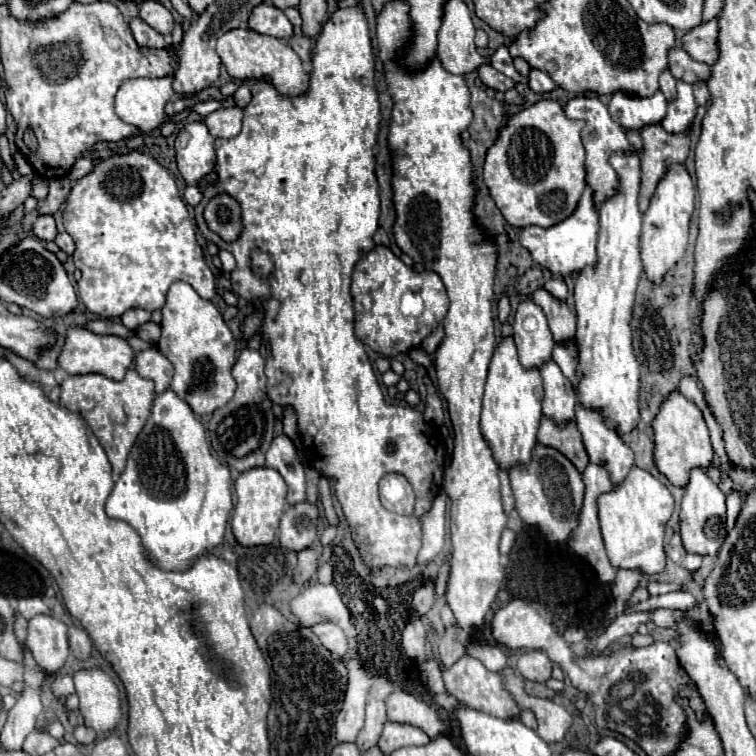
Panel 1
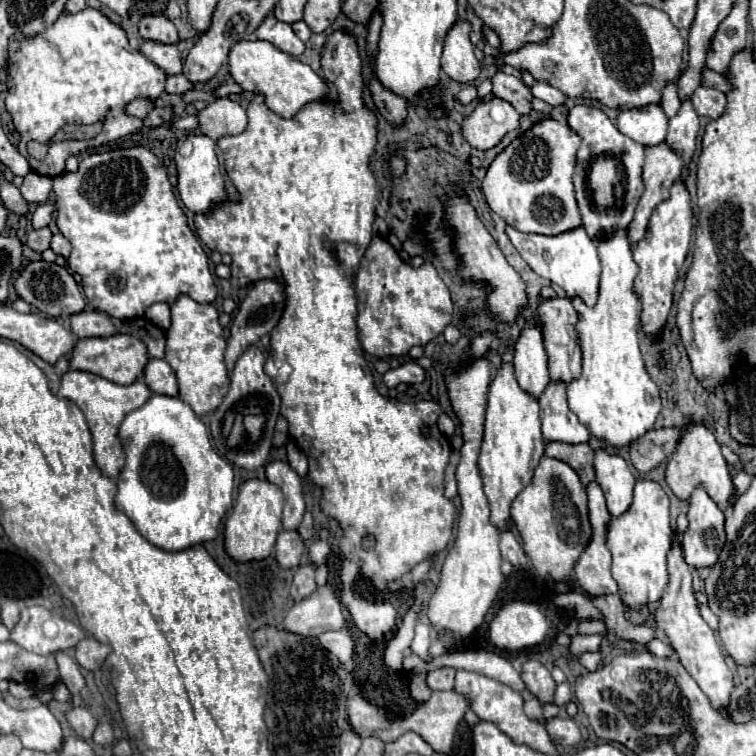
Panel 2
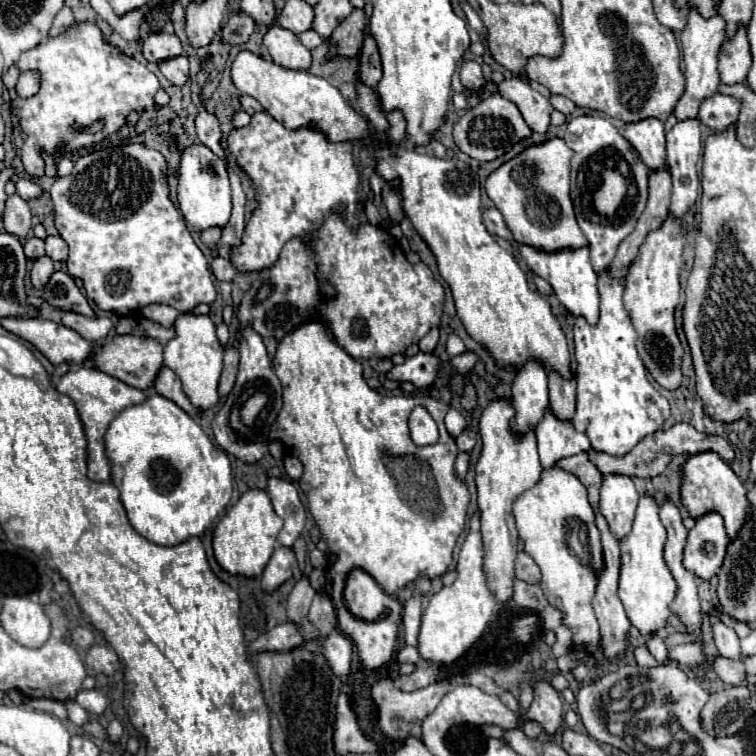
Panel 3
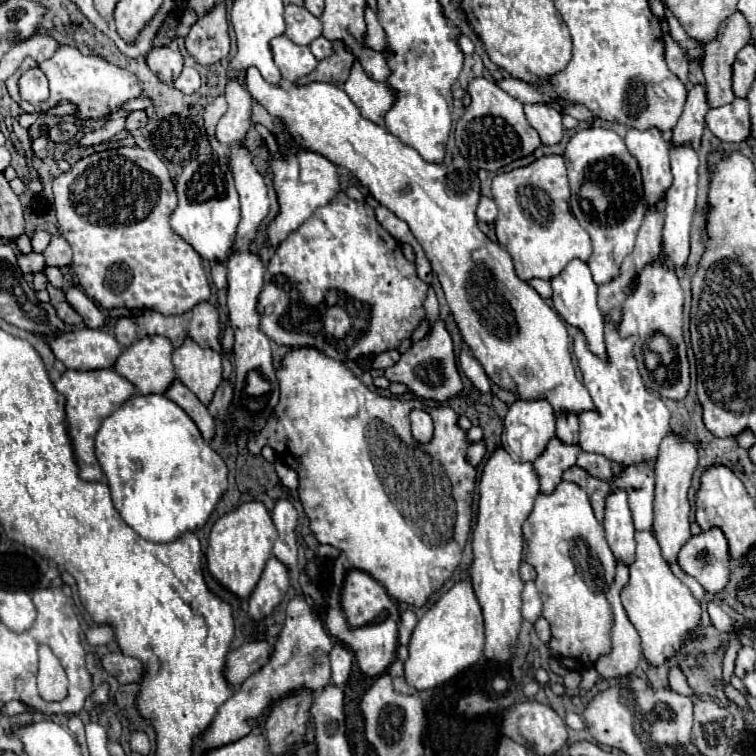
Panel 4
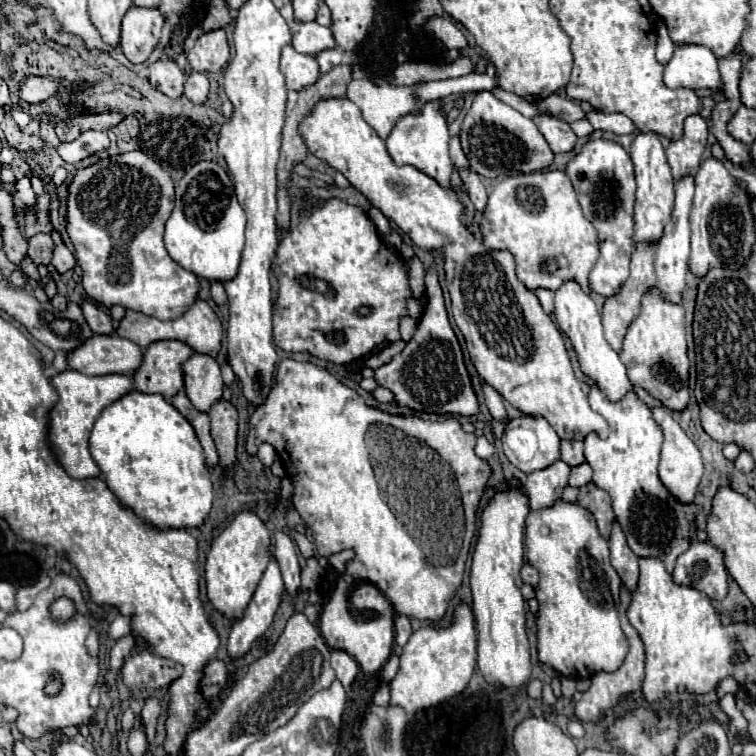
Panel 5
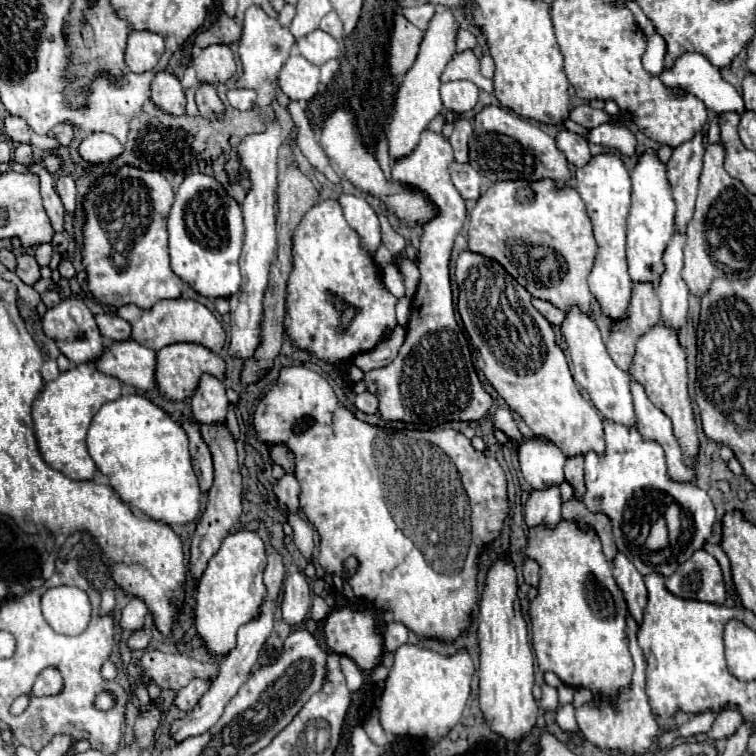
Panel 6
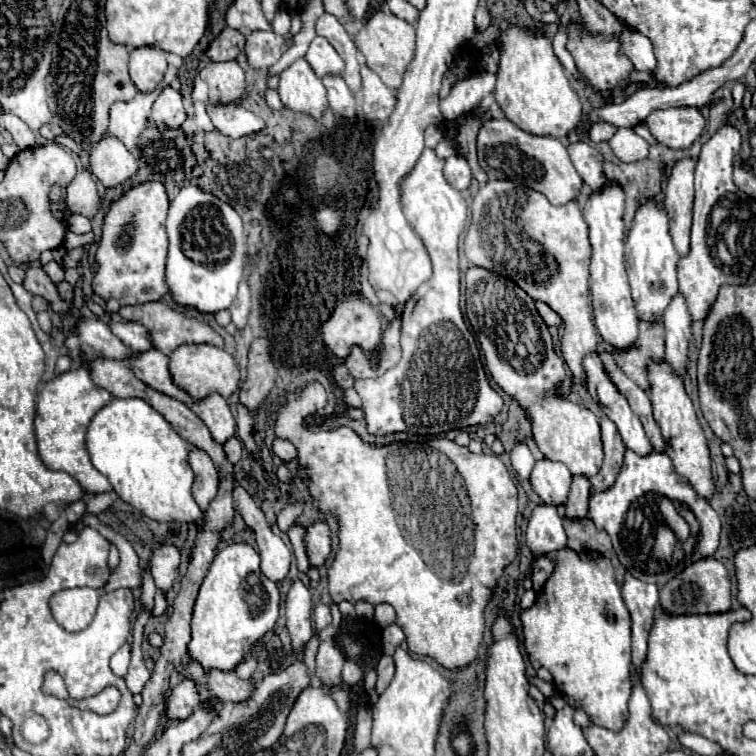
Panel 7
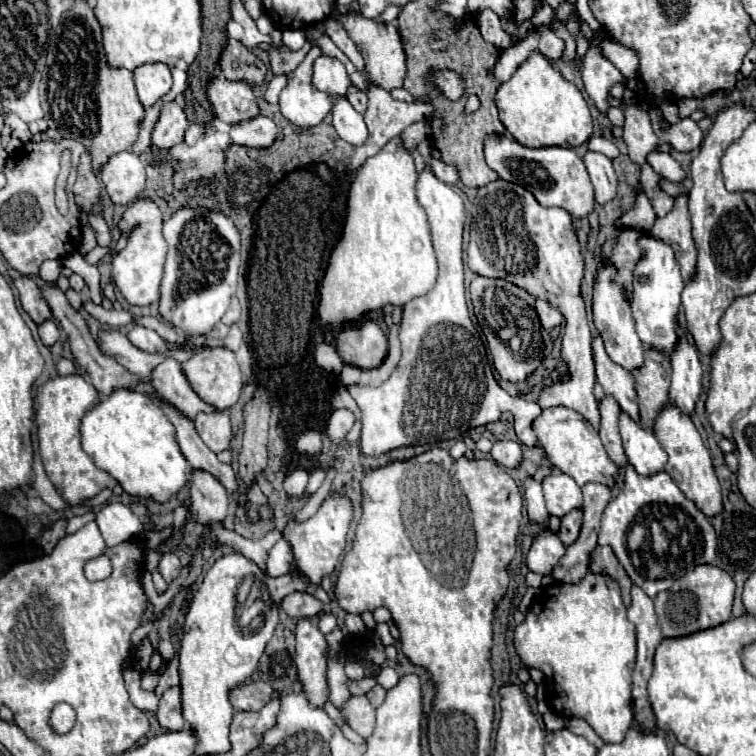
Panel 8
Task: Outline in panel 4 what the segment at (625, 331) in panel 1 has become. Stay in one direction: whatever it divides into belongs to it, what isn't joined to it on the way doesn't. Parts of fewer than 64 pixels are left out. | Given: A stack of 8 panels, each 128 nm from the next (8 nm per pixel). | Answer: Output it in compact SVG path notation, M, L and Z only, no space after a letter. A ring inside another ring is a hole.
M656 128L650 130L628 130L626 146L630 154L638 160L644 200L646 206L658 204L658 200L666 198L666 192L672 184L670 160L668 160L668 142ZM606 322L606 352L608 352L606 360L600 360L588 350L586 340L580 332L574 336L574 352L584 376L584 386L588 388L592 402L596 406L596 412L580 414L580 448L586 452L602 454L608 460L624 466L608 484L612 486L612 490L624 490L628 494L634 528L638 532L644 532L644 530L654 532L654 464L658 456L658 446L662 438L670 432L670 424L668 424L670 412L658 394L652 394L650 390L646 390L640 378L640 372L636 368L636 360L632 356L632 346L634 346L634 338L620 338L620 334L608 322Z

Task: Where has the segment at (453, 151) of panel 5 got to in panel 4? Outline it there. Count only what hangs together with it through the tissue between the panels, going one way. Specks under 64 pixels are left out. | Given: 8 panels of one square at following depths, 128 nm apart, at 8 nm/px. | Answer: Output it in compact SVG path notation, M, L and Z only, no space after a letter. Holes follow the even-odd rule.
M248 68L246 86L258 104L262 104L272 116L278 116L286 122L298 146L328 158L336 166L348 168L376 202L386 206L408 224L410 232L426 252L432 270L438 274L462 340L470 346L472 356L482 364L484 372L496 386L514 392L516 396L526 396L526 400L538 400L538 396L542 396L542 400L550 400L556 418L558 408L570 408L574 414L582 414L594 408L590 394L574 374L570 338L564 320L540 298L540 294L530 284L516 278L508 250L488 240L488 236L478 228L476 204L480 198L480 180L472 174L470 166L460 154L454 156L452 166L424 162L416 150L404 146L396 136L388 134L386 128L380 128L374 122L362 118L348 94L334 84L312 82L310 86L292 84L282 88L268 84L256 68Z

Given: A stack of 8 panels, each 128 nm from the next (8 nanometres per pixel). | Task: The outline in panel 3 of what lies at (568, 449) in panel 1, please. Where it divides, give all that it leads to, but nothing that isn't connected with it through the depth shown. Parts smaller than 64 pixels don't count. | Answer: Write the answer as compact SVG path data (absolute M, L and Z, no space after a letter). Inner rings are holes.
M576 454L570 458L562 458L558 464L558 468L574 474L588 490L588 498L592 508L598 508L598 500L600 500L600 488L602 488L602 474L598 472L598 468L588 460L588 454Z

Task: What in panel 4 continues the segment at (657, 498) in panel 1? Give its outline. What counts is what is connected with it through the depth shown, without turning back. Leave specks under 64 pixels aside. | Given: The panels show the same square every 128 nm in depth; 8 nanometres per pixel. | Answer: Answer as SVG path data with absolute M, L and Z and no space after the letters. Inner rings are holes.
M636 532L636 560L630 564L630 582L622 590L624 610L642 638L644 658L650 666L662 666L674 658L688 640L698 638L696 628L702 618L702 604L690 588L680 582L662 558L660 546L650 532Z

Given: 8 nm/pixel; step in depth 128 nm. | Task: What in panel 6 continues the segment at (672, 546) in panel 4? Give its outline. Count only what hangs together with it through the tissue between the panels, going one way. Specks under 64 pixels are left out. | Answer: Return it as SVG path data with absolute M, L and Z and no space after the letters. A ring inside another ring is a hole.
M630 378L630 392L634 398L634 412L636 412L638 430L642 432L642 436L646 436L646 440L654 440L654 442L662 444L662 448L666 452L668 474L680 482L692 480L694 468L688 468L682 462L682 450L672 434L670 418L648 400L642 384L638 384L634 378Z

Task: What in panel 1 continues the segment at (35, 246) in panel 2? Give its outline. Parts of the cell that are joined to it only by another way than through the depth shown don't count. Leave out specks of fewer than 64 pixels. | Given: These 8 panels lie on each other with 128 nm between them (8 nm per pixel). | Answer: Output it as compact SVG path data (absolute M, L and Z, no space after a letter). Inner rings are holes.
M38 216L38 220L34 222L32 226L32 234L38 238L38 240L54 240L56 238L56 224L54 224L54 218L52 216Z

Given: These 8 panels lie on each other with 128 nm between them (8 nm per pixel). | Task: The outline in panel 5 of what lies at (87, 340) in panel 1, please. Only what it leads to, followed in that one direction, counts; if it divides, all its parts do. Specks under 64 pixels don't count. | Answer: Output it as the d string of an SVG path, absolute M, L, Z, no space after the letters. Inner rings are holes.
M160 340L144 350L144 362L134 374L136 388L146 394L160 394L172 400L182 388L182 360L196 352L178 340Z

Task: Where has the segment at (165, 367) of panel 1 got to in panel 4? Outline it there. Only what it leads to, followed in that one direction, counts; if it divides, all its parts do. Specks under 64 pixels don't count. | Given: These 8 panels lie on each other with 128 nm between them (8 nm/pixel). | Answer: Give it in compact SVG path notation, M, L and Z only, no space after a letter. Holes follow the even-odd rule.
M174 382L166 396L170 396L170 400L174 400L196 424L198 424L198 430L202 432L202 438L206 442L210 442L214 438L214 418L210 416L208 408L182 384L182 382Z

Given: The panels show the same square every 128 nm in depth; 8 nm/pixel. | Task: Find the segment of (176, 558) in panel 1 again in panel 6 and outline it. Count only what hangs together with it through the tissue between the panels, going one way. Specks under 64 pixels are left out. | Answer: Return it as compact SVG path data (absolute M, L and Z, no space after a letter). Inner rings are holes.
M128 394L128 396L120 396L114 402L106 402L90 424L88 454L94 460L96 468L104 476L108 476L114 492L124 502L138 506L152 520L176 526L176 524L188 524L198 518L200 488L198 488L198 480L190 464L188 436L176 418L168 416L160 406L152 404L148 398L138 396L138 394Z

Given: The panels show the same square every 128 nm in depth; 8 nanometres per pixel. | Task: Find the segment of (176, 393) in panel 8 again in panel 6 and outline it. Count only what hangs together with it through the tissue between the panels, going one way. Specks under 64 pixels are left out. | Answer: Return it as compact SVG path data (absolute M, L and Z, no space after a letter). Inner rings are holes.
M134 340L110 344L96 366L104 374L118 378L122 384L130 384L140 390L158 390L154 380L156 352L142 348L142 344L134 344Z

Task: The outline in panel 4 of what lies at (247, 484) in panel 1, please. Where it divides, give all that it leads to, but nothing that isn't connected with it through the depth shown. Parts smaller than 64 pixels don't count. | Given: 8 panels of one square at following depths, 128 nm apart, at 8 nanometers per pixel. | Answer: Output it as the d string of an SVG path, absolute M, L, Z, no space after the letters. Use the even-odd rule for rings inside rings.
M260 502L242 504L236 510L224 514L212 526L212 532L208 538L208 550L206 550L208 572L220 586L224 586L236 598L248 598L264 570L266 560L272 554L272 544L276 538L278 538L278 532L272 524L272 518L266 506Z

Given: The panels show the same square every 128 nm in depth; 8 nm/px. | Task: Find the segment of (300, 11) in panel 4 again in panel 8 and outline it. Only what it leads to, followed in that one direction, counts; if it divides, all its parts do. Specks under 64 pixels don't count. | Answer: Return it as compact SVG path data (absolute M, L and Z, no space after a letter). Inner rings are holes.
M320 56L314 62L314 86L330 96L346 96L350 88L350 76L338 58Z

